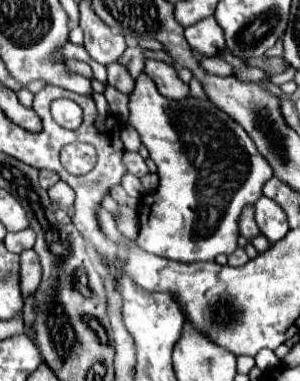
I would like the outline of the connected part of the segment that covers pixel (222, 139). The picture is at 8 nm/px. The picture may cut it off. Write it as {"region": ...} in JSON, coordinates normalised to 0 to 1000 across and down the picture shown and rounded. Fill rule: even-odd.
{"region":[[[467,192],[447,218],[453,228],[427,249],[427,328],[460,344],[480,386],[527,438],[533,465],[520,507],[487,512],[467,538],[460,648],[487,664],[600,690],[713,685],[720,669],[780,664],[800,622],[793,570],[820,538],[847,538],[873,517],[880,480],[913,459],[900,428],[860,402],[833,354],[700,265],[660,265],[640,255],[640,270],[573,270],[527,244],[513,213],[480,202],[480,192]]]}

